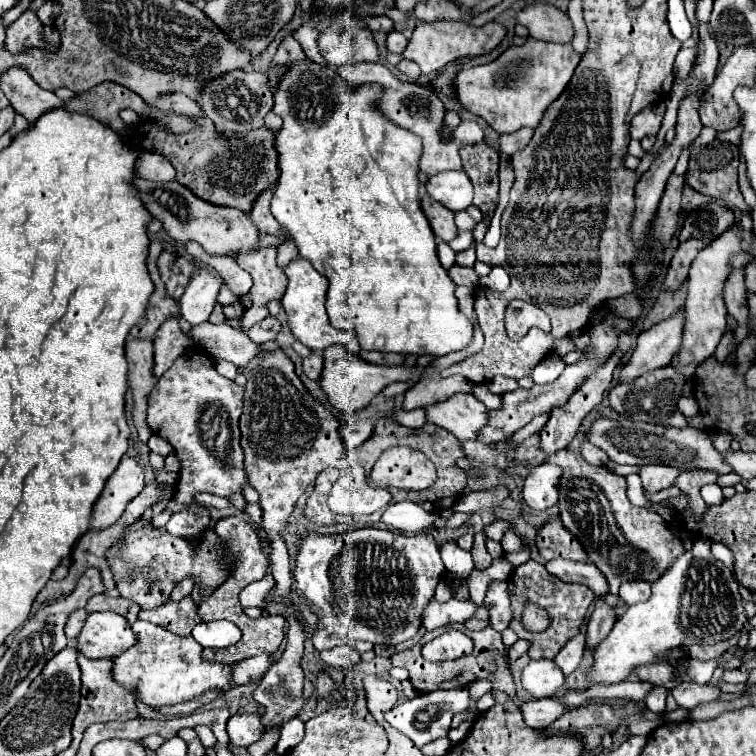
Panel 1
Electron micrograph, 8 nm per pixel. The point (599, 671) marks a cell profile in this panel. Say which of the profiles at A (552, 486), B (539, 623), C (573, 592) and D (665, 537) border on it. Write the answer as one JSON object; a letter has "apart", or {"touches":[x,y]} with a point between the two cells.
{"A":"apart","B":"apart","C":"apart","D":{"touches":[667,568]}}

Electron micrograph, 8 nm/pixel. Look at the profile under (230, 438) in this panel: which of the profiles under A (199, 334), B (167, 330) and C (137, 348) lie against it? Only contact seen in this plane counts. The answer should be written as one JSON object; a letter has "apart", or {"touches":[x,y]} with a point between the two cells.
{"A":{"touches":[208,352]},"B":{"touches":[174,361]},"C":{"touches":[146,409]}}

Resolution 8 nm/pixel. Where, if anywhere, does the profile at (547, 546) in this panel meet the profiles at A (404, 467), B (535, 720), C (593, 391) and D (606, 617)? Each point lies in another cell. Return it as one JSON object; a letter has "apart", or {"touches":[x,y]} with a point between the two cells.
{"A":"apart","B":"apart","C":"apart","D":"apart"}

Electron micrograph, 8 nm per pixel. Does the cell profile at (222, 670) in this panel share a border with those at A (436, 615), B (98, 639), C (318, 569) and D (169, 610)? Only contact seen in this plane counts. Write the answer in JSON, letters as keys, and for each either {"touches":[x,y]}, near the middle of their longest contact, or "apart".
{"A":"apart","B":{"touches":[131,646]},"C":"apart","D":{"touches":[164,628]}}

